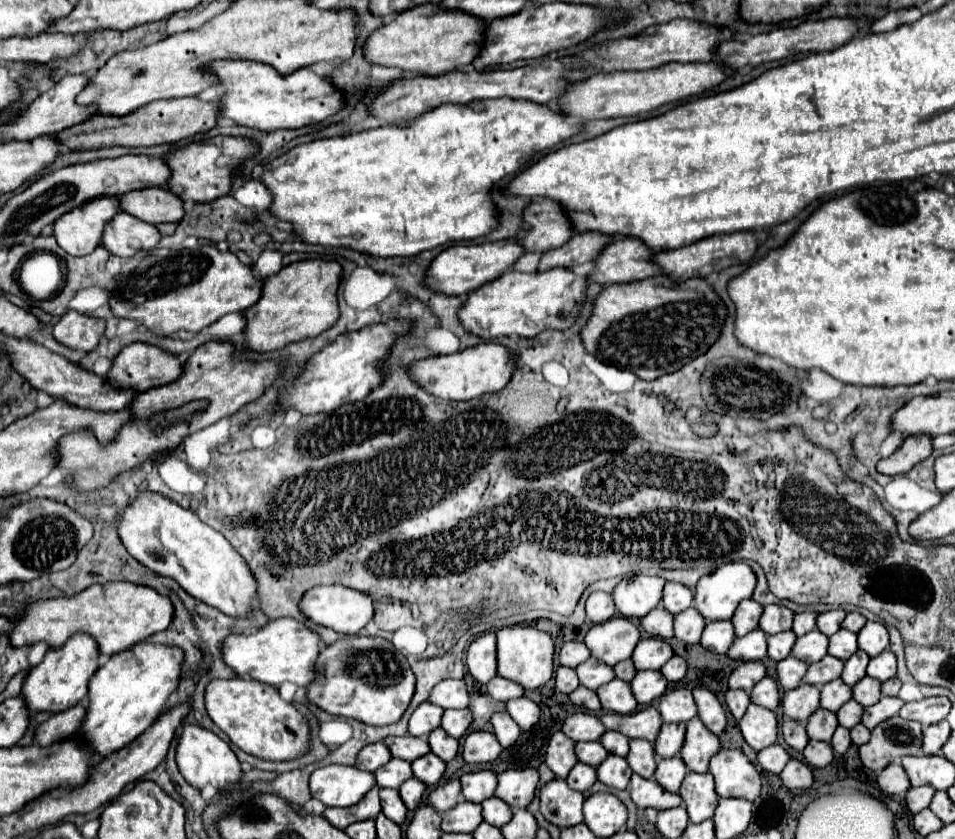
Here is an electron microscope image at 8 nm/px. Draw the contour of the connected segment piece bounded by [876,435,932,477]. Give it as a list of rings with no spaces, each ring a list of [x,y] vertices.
[[[914,435],[904,439],[902,447],[898,447],[888,459],[878,461],[876,471],[882,475],[904,475],[908,473],[916,463],[924,461],[932,453],[932,439],[926,435]]]

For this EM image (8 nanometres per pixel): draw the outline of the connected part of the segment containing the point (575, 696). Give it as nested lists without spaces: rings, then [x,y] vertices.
[[[578,687],[574,693],[570,693],[570,701],[574,705],[580,705],[580,707],[586,707],[590,711],[600,711],[600,701],[598,701],[598,695],[586,687]]]

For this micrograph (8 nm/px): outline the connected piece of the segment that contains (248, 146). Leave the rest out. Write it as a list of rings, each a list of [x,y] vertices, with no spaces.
[[[222,135],[178,147],[164,155],[164,163],[168,163],[168,167],[172,171],[172,175],[166,183],[166,189],[182,201],[194,201],[194,203],[214,201],[214,199],[230,193],[234,167],[238,167],[240,161],[246,161],[248,157],[256,155],[256,151],[258,149],[256,149],[254,141],[250,141],[250,139],[222,137]]]

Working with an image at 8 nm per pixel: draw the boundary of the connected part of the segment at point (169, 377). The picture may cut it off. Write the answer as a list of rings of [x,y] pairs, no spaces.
[[[132,343],[128,347],[124,347],[112,361],[112,367],[106,375],[106,381],[110,381],[110,385],[114,389],[134,389],[134,391],[148,391],[150,387],[160,387],[164,383],[174,381],[176,377],[180,377],[182,373],[182,363],[178,361],[176,355],[166,353],[160,347],[154,345],[146,345],[146,343]]]

